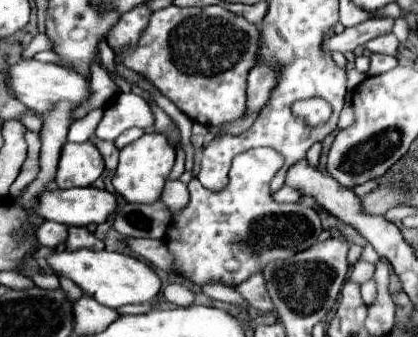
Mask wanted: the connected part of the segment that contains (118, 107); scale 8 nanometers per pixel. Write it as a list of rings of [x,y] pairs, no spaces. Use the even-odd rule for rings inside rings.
[[[121,93],[111,105],[105,107],[105,115],[95,131],[99,139],[115,141],[123,131],[131,127],[147,129],[155,121],[155,115],[149,103],[135,93]]]

